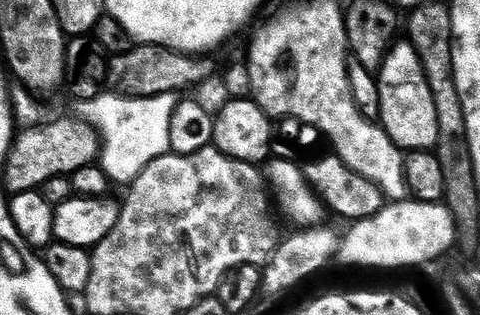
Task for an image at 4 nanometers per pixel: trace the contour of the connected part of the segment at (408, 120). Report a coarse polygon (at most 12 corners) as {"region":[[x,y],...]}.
{"region":[[407,39],[377,70],[381,129],[404,151],[438,143],[437,108]]}

